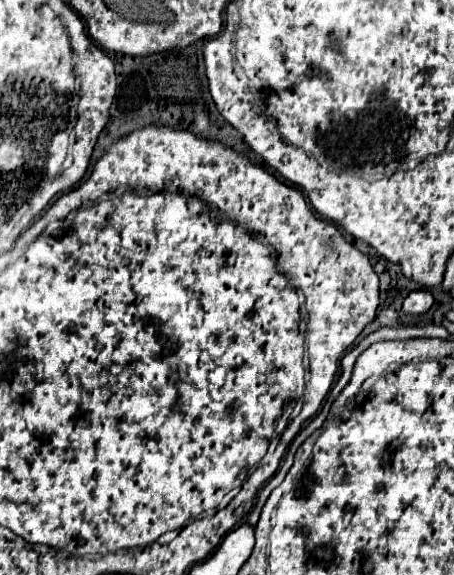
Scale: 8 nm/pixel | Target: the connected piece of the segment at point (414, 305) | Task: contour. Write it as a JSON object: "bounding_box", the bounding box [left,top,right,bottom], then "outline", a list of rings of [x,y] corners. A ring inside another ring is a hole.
{"bounding_box":[402,289,434,315],"outline":[[[416,289],[404,299],[402,309],[410,315],[422,315],[432,307],[432,303],[434,303],[434,299],[432,299],[432,293],[428,289]]]}

